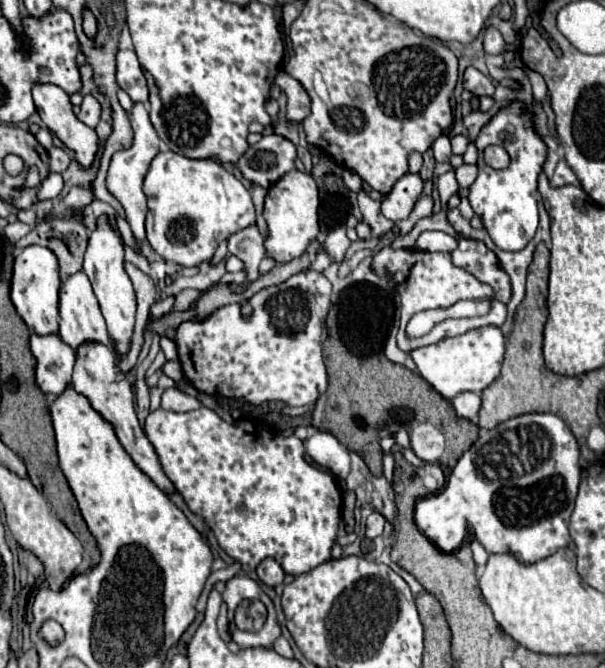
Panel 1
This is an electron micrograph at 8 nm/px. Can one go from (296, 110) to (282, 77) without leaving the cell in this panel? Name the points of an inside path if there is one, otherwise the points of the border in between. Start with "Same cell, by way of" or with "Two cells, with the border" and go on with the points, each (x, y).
Same cell, by way of (293, 102)

